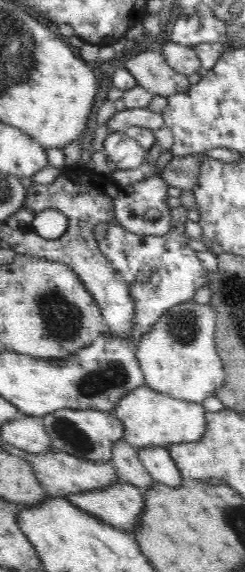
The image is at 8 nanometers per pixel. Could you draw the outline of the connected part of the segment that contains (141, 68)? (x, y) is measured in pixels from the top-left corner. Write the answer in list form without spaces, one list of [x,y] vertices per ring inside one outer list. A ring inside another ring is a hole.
[[[159,47],[147,49],[147,51],[138,51],[137,57],[133,59],[123,59],[125,69],[137,79],[137,85],[152,91],[161,96],[169,96],[175,93],[183,93],[189,89],[189,78],[185,74],[174,71],[164,59]]]

